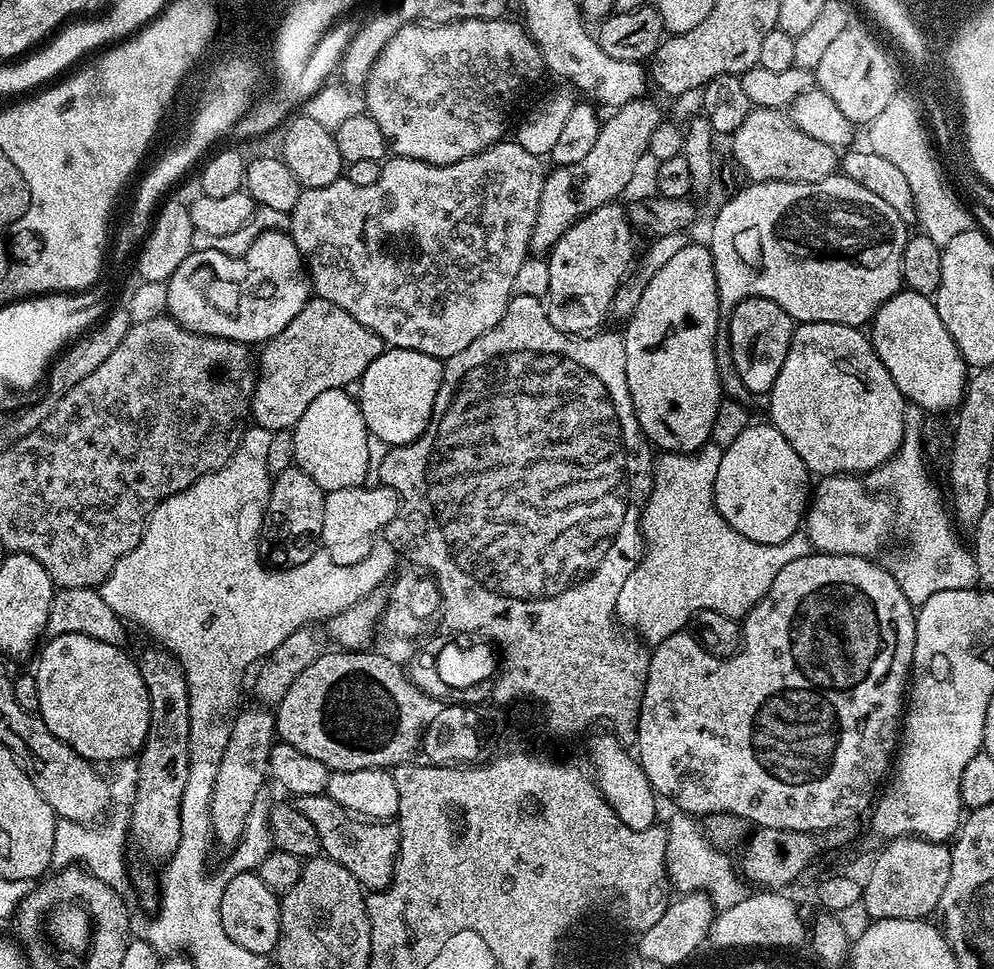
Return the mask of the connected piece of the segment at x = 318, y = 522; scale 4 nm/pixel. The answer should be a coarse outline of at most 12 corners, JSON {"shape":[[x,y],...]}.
{"shape":[[299,466],[274,477],[258,541],[290,570],[321,551],[324,494]]}

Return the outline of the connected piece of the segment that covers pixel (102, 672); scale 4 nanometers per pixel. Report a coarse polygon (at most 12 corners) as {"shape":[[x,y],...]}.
{"shape":[[51,637],[34,675],[50,734],[83,760],[135,757],[150,730],[139,663]]}

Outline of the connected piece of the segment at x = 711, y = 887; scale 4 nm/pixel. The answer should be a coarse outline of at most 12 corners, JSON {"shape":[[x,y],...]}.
{"shape":[[673,811],[665,875],[724,911],[750,894],[727,853]]}

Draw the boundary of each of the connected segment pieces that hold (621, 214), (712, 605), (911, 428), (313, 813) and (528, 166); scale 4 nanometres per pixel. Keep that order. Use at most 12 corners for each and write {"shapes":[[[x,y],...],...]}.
{"shapes":[[[604,204],[547,253],[548,317],[595,333],[634,260],[627,211]],[[724,449],[660,452],[644,556],[618,594],[655,646],[743,618],[807,535],[754,542],[716,509]],[[924,409],[866,476],[908,543],[894,575],[913,606],[978,580],[924,457]],[[324,794],[295,797],[321,853],[361,888],[392,883],[399,823],[357,818]],[[505,138],[303,189],[310,288],[447,362],[494,330],[546,175]]]}

